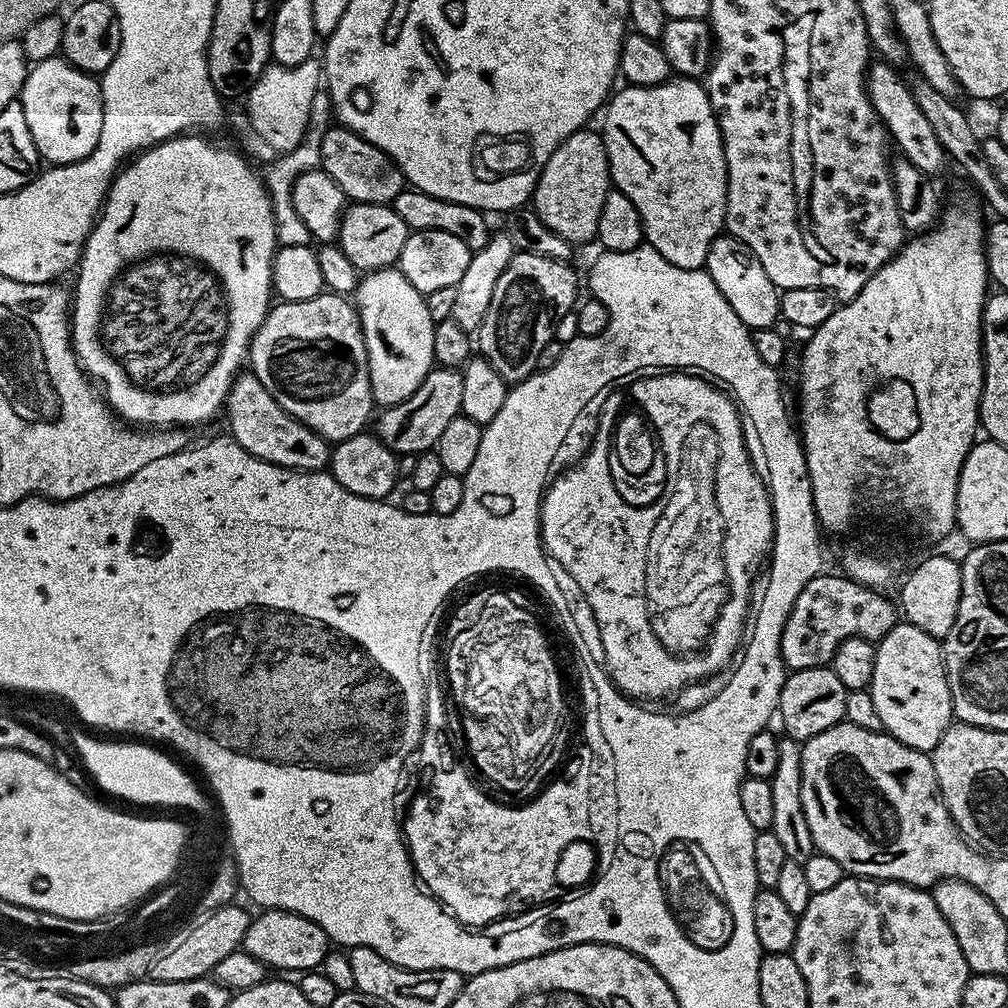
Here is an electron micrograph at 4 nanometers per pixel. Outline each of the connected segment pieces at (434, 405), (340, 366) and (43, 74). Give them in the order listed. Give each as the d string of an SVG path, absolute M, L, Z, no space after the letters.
M436 366L426 374L422 386L397 404L387 405L384 412L375 417L374 435L396 454L419 454L435 449L446 426L461 415L463 371L452 366Z
M329 290L321 292L319 296L310 298L306 302L286 300L277 303L277 305L277 308L276 305L269 307L268 315L264 317L262 326L256 331L252 339L250 349L251 375L256 376L258 382L262 382L262 386L266 386L266 390L270 390L270 398L274 398L274 402L278 402L278 406L282 406L282 410L286 410L295 420L302 422L310 430L314 430L323 440L339 442L350 438L352 435L363 433L373 419L374 411L372 412L372 408L374 409L374 401L372 398L372 383L368 377L368 351L364 345L364 330L360 327L359 311L343 295L337 295Z
M55 54L29 67L18 99L26 114L26 126L30 126L30 138L34 138L34 146L49 165L77 163L98 146L103 102L95 75L80 71Z

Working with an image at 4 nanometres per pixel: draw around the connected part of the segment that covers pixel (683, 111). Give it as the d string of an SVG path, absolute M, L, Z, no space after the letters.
M672 78L663 84L624 86L618 92L607 101L603 113L602 135L611 183L634 202L644 227L643 239L658 250L666 262L686 270L704 268L710 246L725 227L724 211L728 208L724 143L720 137L718 114L712 108L707 87L696 78Z

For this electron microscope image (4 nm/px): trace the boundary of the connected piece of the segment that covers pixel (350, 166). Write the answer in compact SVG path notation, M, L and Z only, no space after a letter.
M335 126L320 140L323 171L338 185L349 201L357 204L387 204L405 191L406 181L396 163L378 146L366 142L349 128Z

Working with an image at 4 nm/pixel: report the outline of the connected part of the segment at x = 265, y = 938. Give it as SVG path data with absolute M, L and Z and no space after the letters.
M265 908L257 913L252 916L242 948L258 958L265 969L281 968L284 972L299 974L319 969L323 965L330 951L330 941L326 930L322 930L318 922L310 922L310 918L302 918L302 914L277 908Z

